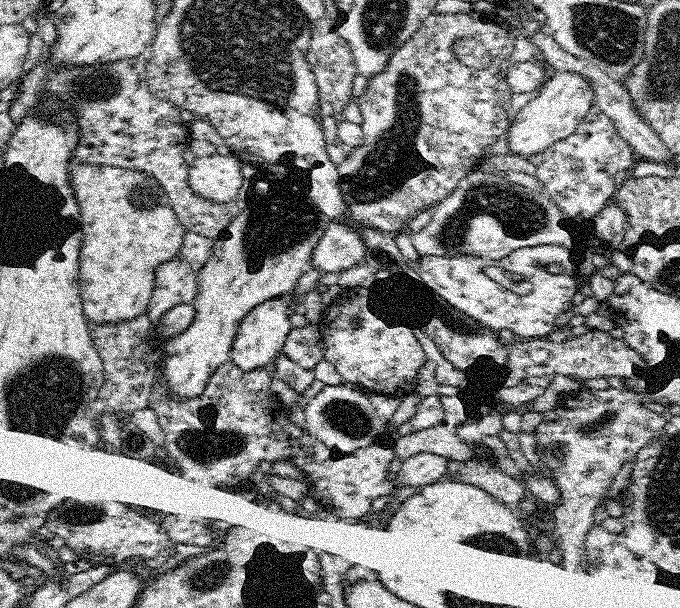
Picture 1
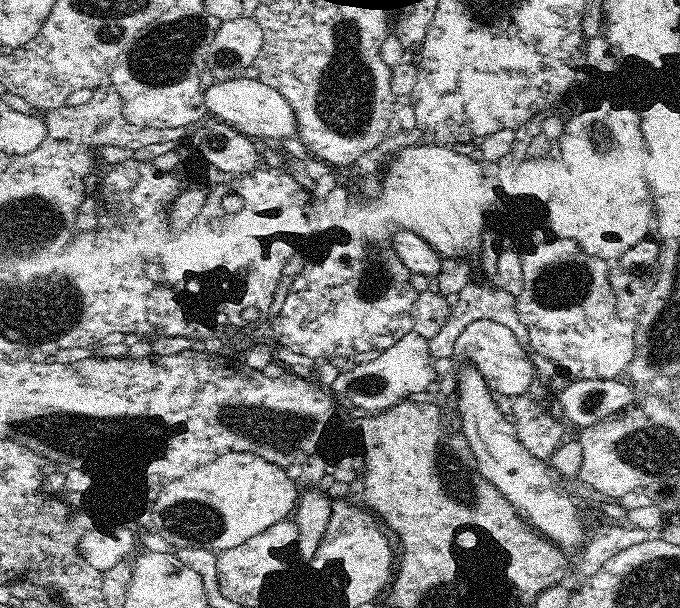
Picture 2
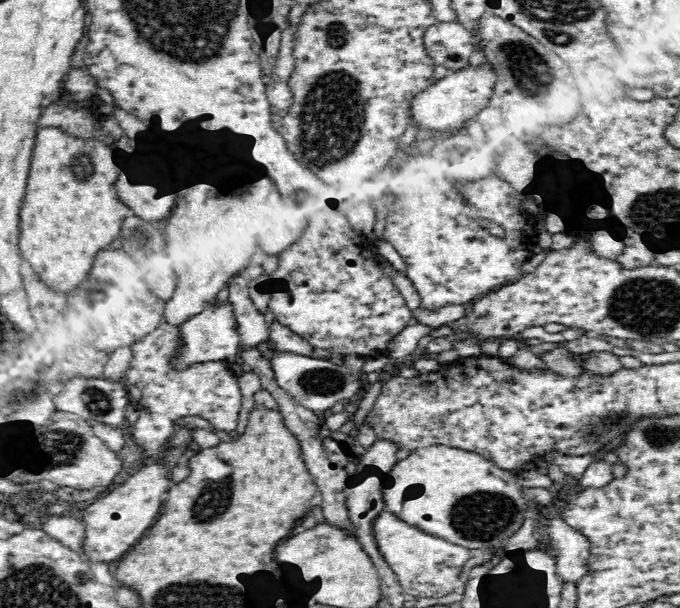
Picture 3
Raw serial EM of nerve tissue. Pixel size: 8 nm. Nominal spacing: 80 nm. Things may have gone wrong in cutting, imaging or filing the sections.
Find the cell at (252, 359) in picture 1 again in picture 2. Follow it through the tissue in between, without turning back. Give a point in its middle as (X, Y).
(493, 349)

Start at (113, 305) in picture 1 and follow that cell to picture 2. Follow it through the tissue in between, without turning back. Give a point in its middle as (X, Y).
(602, 200)

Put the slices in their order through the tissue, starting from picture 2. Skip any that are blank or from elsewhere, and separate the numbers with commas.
2, 3, 1

